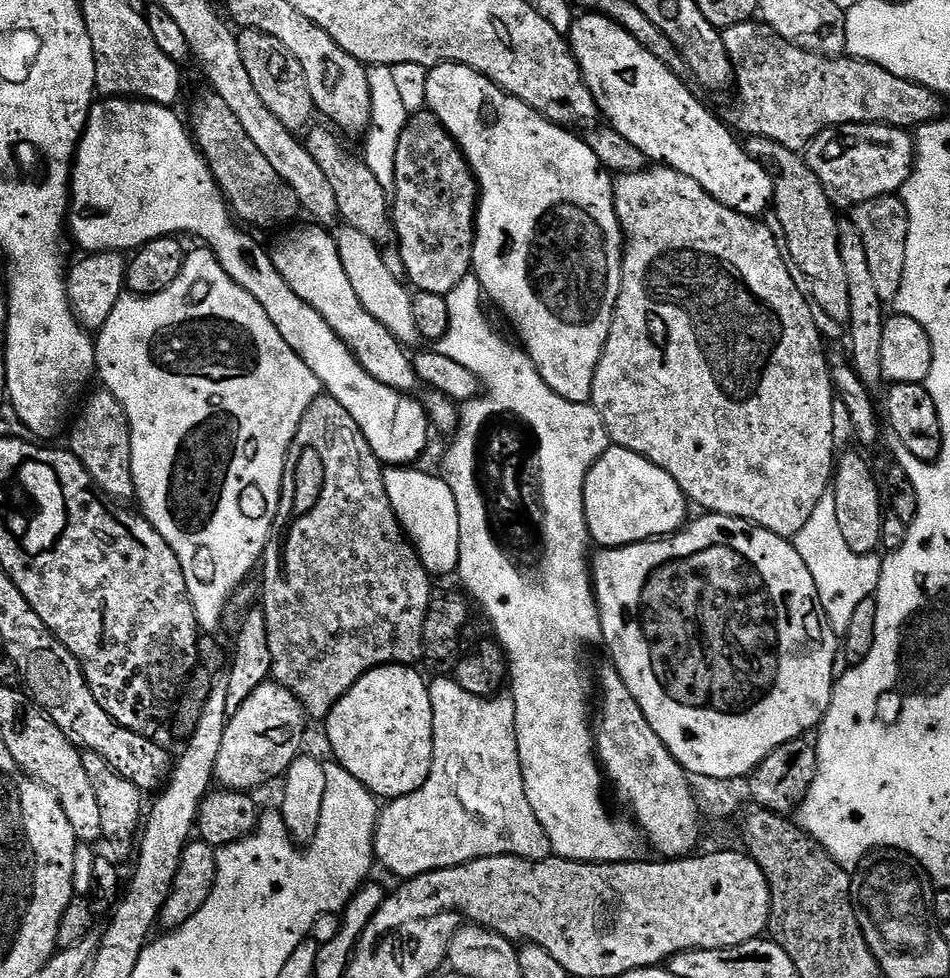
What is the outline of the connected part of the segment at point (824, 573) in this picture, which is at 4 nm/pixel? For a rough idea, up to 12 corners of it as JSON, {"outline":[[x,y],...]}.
{"outline":[[831,494],[794,543],[837,637],[876,595],[881,557],[854,554]]}

